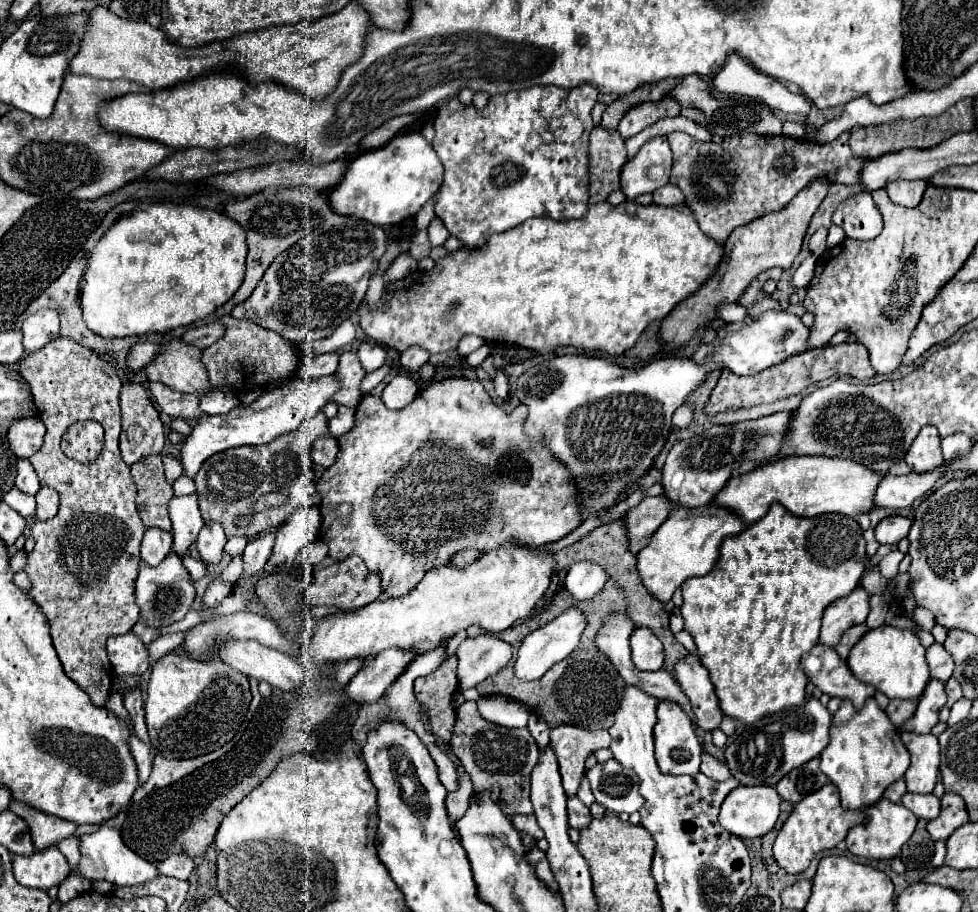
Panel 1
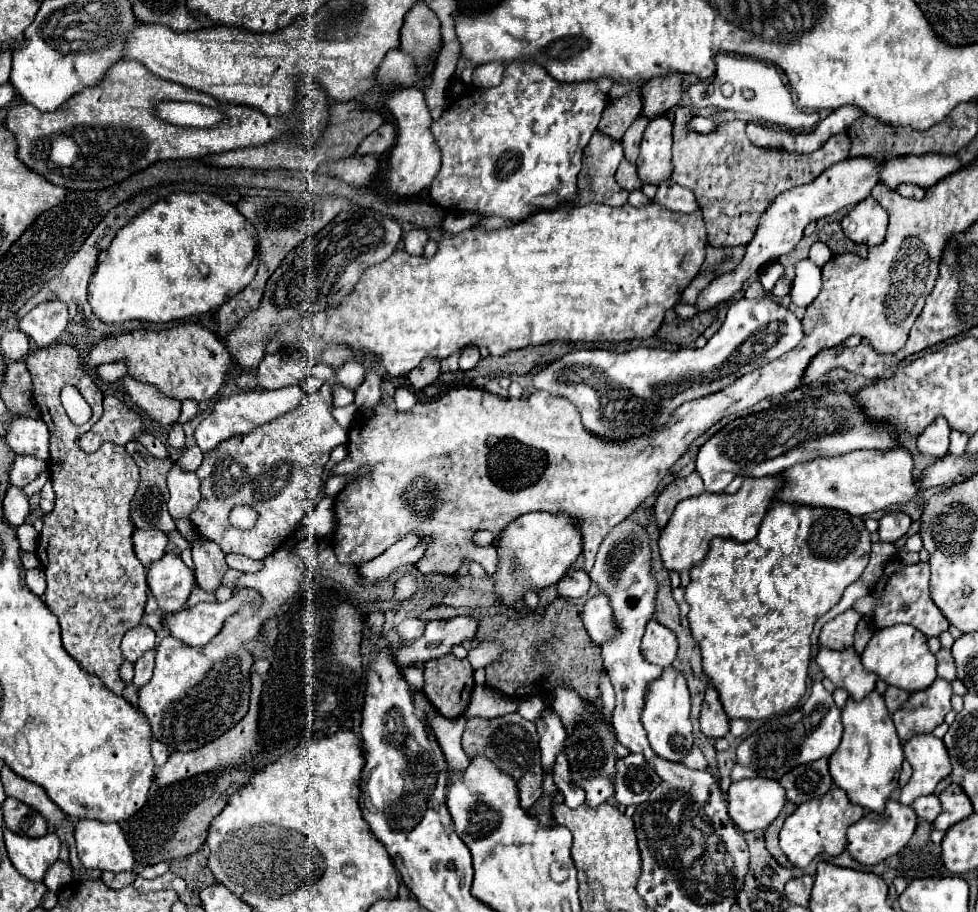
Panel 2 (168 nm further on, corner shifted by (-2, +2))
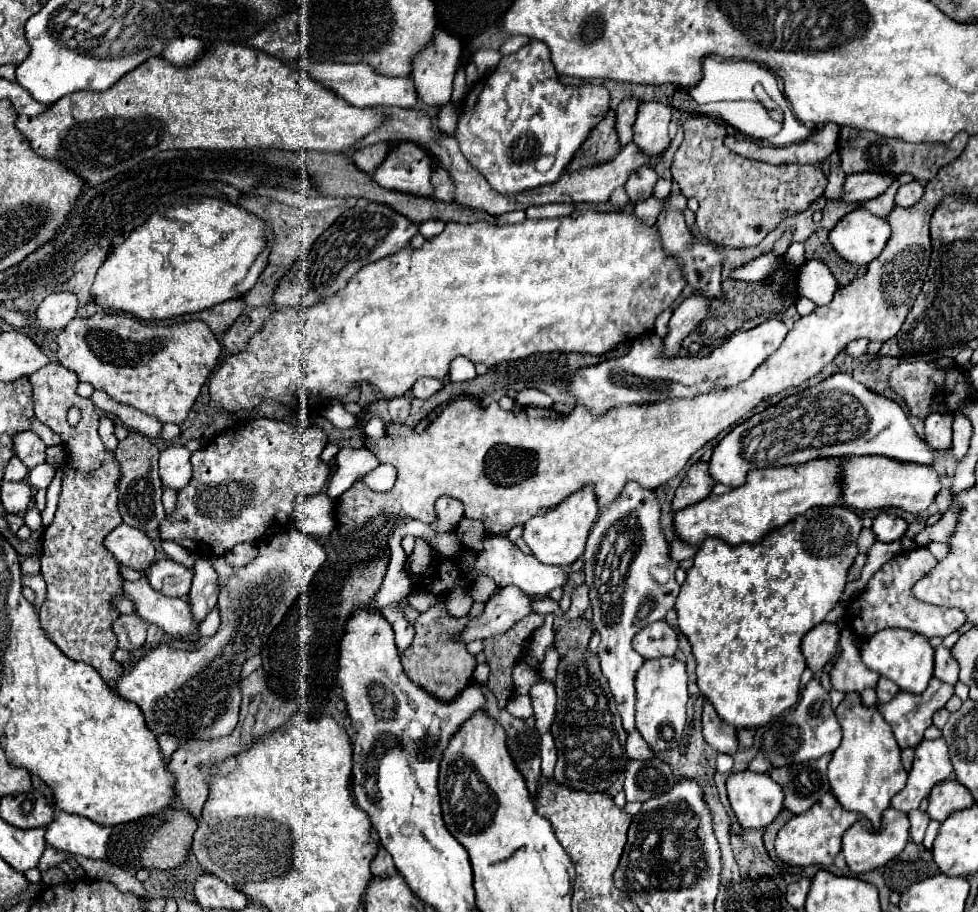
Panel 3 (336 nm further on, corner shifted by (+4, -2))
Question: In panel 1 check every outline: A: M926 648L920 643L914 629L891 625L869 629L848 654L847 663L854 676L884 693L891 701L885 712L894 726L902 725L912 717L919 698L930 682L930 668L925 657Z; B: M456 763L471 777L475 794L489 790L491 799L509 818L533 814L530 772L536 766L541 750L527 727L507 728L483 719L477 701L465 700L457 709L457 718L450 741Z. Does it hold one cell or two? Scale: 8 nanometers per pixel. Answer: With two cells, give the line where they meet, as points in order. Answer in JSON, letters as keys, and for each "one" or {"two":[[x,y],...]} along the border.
{"A":{"two":[[918,699],[893,698],[891,700]]},"B":"one"}

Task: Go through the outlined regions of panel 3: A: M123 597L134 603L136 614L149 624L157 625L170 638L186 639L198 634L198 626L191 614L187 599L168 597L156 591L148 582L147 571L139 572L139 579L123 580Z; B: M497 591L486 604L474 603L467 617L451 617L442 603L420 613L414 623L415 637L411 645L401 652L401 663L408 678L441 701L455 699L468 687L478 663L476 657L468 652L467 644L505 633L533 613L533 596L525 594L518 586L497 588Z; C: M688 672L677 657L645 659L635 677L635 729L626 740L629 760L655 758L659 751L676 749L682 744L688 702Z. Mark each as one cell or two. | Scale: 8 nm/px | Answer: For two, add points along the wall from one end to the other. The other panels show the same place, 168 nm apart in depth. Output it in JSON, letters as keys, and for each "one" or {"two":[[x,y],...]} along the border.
{"A":"one","B":{"two":[[485,604],[483,610],[466,624],[458,636],[467,643]]},"C":{"two":[[635,729],[644,741],[655,753]]}}

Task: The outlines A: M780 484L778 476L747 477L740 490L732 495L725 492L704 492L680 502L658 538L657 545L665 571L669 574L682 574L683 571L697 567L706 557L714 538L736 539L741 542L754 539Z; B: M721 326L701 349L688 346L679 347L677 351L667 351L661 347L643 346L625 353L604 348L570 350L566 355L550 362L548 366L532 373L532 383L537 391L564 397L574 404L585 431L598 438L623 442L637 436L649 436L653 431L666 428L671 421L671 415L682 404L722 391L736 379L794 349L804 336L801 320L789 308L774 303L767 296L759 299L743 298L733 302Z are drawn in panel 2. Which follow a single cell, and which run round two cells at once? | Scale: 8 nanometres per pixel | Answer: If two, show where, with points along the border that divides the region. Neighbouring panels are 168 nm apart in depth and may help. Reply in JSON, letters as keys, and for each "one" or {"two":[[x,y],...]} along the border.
{"A":"one","B":"one"}

